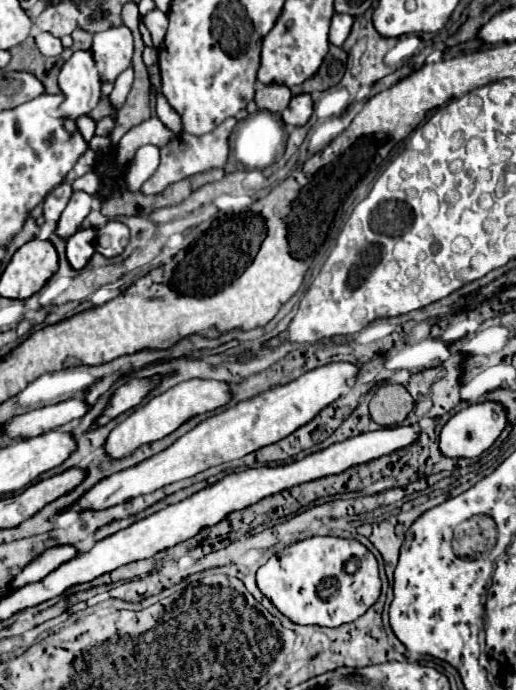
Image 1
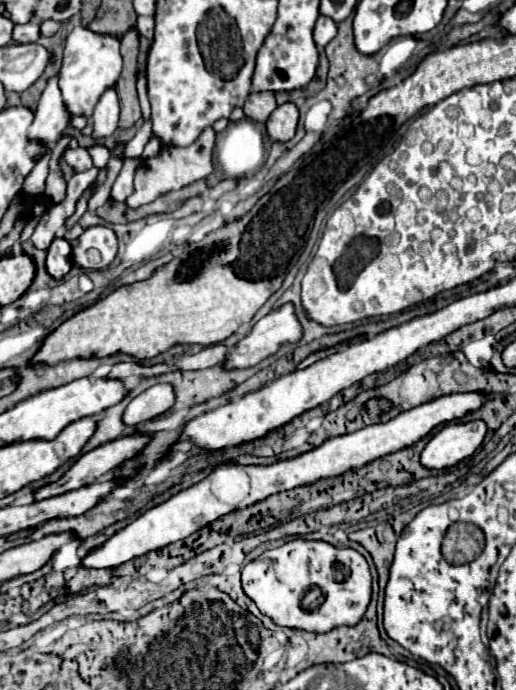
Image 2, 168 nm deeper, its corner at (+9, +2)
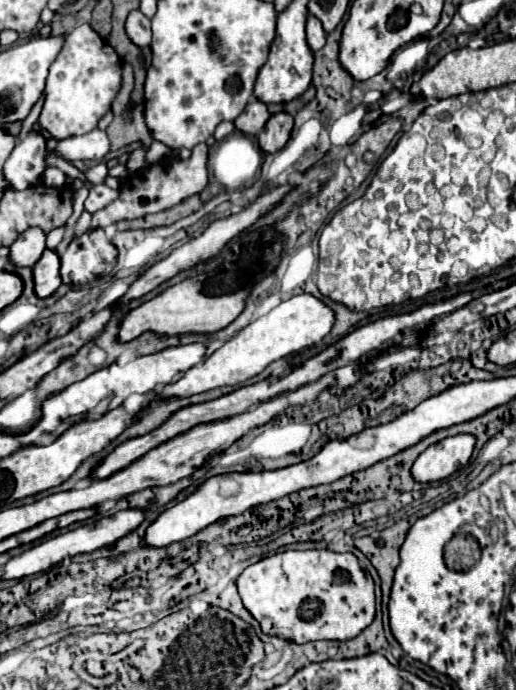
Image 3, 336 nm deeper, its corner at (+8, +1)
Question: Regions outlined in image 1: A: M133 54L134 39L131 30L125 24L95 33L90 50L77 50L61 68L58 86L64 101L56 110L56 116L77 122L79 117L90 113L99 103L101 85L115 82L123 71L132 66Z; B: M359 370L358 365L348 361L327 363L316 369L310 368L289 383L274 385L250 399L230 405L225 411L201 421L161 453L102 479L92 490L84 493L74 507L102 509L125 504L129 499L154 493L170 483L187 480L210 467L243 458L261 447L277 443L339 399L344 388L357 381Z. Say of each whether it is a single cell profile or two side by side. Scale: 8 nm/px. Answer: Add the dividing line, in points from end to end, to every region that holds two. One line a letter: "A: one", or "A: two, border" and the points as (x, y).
A: two, border (90, 50), (89, 53), (92, 56), (97, 77), (102, 83)
B: one

